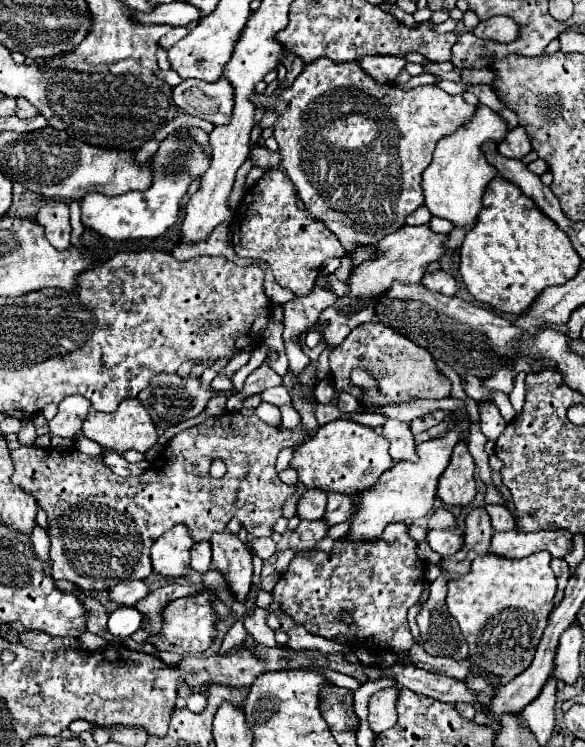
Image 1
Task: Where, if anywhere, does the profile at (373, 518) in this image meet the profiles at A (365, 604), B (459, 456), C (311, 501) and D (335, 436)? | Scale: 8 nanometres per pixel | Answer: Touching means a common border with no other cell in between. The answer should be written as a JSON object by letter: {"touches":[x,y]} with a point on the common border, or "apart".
{"A":{"touches":[377,536]},"B":{"touches":[447,466]},"C":"apart","D":{"touches":[377,481]}}

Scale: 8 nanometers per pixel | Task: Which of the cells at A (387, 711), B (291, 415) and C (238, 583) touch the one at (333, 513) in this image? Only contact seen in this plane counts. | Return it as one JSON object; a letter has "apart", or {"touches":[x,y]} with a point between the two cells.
{"A":"apart","B":"apart","C":"apart"}

